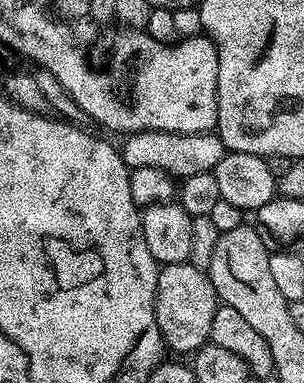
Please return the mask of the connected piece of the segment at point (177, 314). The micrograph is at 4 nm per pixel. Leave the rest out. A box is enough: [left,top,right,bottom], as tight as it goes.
[154,264,219,354]

